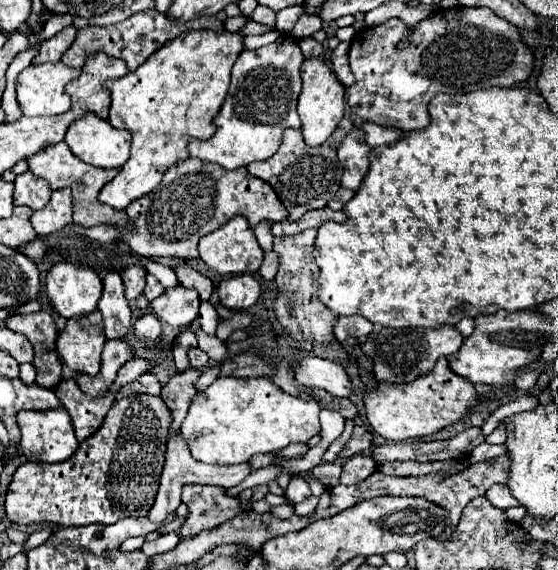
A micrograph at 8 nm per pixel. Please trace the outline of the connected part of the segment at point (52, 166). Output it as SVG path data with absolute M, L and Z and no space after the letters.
M61 141L57 145L51 145L51 149L39 151L33 157L29 157L29 169L47 179L51 183L51 189L63 189L69 185L73 197L73 222L83 227L97 227L97 225L113 225L113 223L123 223L123 215L127 211L111 211L105 203L99 203L98 197L101 191L101 183L109 183L121 169L101 169L101 167L91 167L77 159L71 149Z

